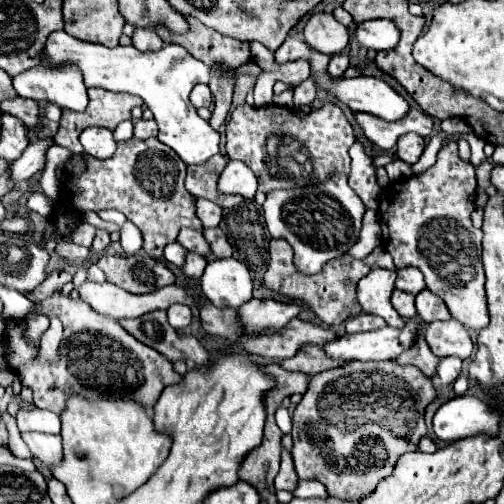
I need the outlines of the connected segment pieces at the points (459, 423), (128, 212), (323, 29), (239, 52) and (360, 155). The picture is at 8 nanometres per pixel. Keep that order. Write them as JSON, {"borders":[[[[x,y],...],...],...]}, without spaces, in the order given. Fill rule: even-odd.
{"borders":[[[[462,395],[444,403],[436,415],[432,429],[442,441],[458,441],[462,437],[498,433],[498,417],[488,405],[472,395]]],[[[132,137],[130,141],[118,143],[116,153],[108,161],[96,161],[96,157],[88,157],[86,153],[82,153],[82,159],[86,161],[86,171],[76,177],[76,189],[80,191],[76,207],[84,213],[102,209],[122,211],[142,231],[142,251],[146,255],[162,257],[164,247],[176,241],[182,227],[202,229],[194,213],[194,197],[184,189],[186,163],[158,139],[140,141]]],[[[314,13],[308,19],[302,33],[312,49],[330,57],[342,53],[350,39],[348,29],[342,23],[338,23],[330,13]]],[[[186,17],[190,23],[190,31],[186,35],[170,35],[170,31],[166,27],[158,29],[158,35],[170,43],[178,43],[184,45],[188,49],[188,53],[192,53],[196,59],[202,59],[204,63],[222,63],[230,65],[230,67],[240,67],[242,63],[248,63],[252,59],[250,55],[250,47],[244,41],[236,41],[232,37],[224,37],[222,33],[202,25],[200,21]]],[[[356,141],[350,147],[350,157],[352,157],[352,171],[348,175],[348,185],[356,191],[356,195],[362,199],[362,203],[368,209],[378,207],[378,197],[380,197],[380,187],[376,181],[376,167],[372,157],[366,155],[366,149],[360,141]]]]}

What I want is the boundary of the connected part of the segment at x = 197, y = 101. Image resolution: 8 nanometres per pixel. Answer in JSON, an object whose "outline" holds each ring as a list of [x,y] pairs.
{"outline":[[[196,85],[190,93],[190,101],[196,109],[200,107],[210,107],[210,101],[212,101],[212,93],[210,93],[210,87],[208,85]]]}

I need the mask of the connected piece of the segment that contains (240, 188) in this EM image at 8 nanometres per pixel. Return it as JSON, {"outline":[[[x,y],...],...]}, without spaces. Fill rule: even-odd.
{"outline":[[[230,161],[226,169],[220,173],[218,189],[220,193],[238,193],[246,199],[252,199],[256,193],[256,177],[242,161]]]}

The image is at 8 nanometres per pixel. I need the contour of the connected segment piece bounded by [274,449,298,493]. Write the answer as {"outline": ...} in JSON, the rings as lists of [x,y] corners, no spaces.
{"outline":[[[284,449],[282,451],[282,465],[280,465],[280,473],[274,479],[274,487],[276,489],[286,489],[286,491],[294,491],[298,487],[298,475],[294,471],[294,463],[290,453]]]}

